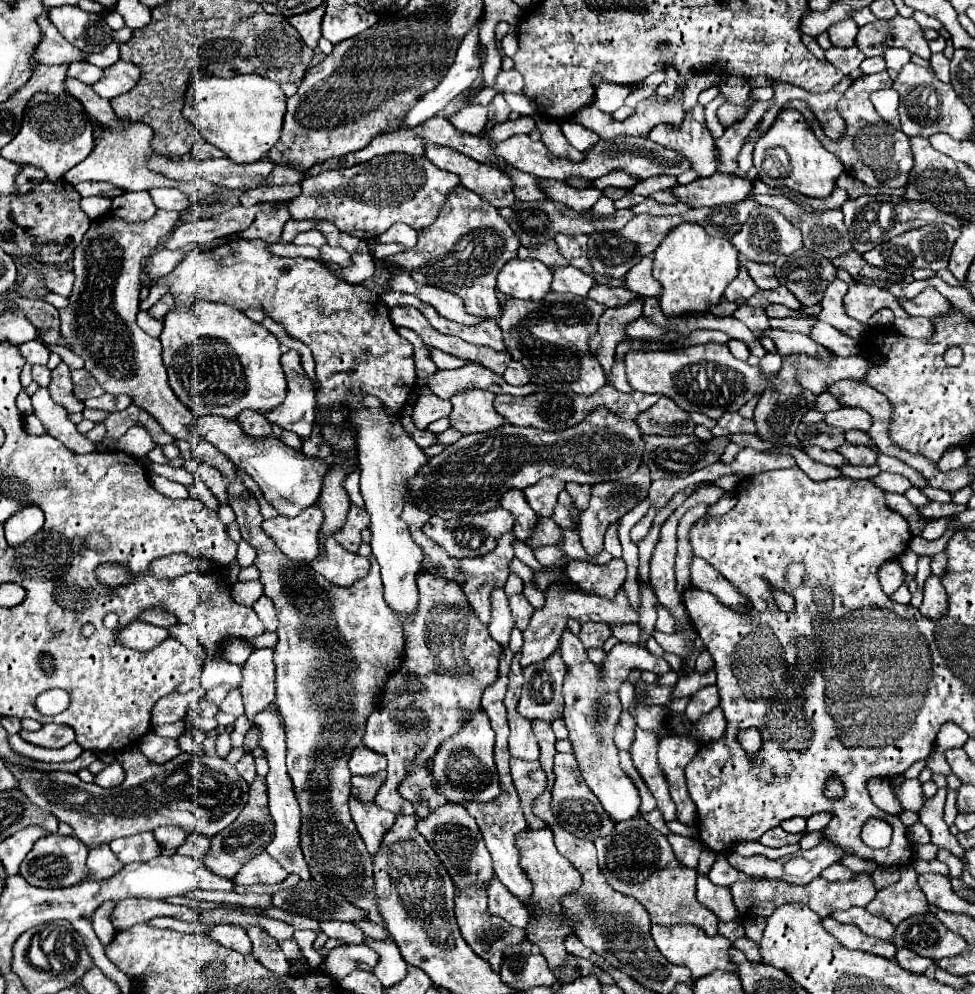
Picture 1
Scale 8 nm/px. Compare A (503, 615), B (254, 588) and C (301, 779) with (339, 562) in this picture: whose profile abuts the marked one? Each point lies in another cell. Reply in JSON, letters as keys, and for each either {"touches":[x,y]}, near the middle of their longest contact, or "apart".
{"A":"apart","B":"apart","C":{"touches":[358,579]}}

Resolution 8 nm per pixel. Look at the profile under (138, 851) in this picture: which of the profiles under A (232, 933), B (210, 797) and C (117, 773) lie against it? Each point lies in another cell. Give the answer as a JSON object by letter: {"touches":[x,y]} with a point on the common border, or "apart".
{"A":"apart","B":{"touches":[130,835]},"C":"apart"}

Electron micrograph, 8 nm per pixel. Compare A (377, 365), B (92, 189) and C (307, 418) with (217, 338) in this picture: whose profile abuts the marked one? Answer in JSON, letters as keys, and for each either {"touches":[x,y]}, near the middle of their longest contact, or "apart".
{"A":{"touches":[212,302]},"B":"apart","C":{"touches":[286,385]}}

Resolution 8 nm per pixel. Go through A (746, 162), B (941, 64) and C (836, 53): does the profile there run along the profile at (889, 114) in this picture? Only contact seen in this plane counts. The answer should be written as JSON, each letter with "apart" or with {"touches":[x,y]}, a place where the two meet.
{"A":"apart","B":"apart","C":"apart"}

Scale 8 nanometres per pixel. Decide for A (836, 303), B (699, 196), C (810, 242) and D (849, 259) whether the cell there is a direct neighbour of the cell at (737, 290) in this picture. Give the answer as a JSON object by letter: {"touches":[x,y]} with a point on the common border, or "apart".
{"A":"apart","B":"apart","C":"apart","D":"apart"}

